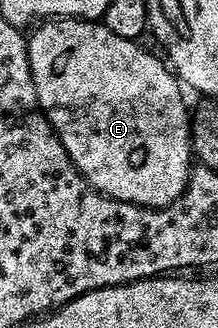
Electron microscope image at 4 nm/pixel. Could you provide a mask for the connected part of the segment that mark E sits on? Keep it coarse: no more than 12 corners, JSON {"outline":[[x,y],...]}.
{"outline":[[103,22],[28,33],[37,101],[94,190],[166,208],[191,108]]}

